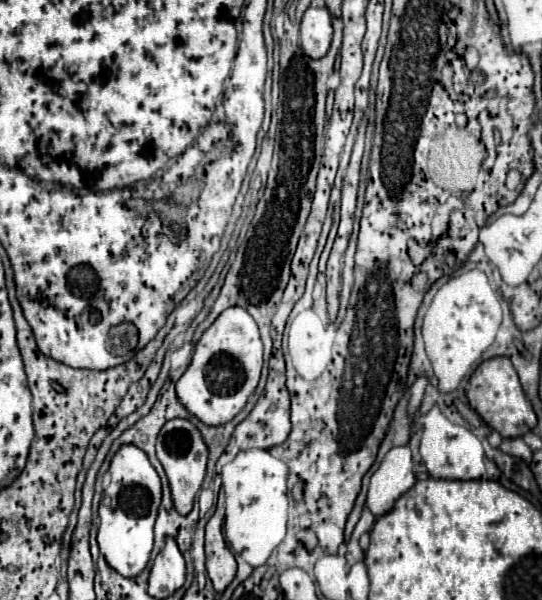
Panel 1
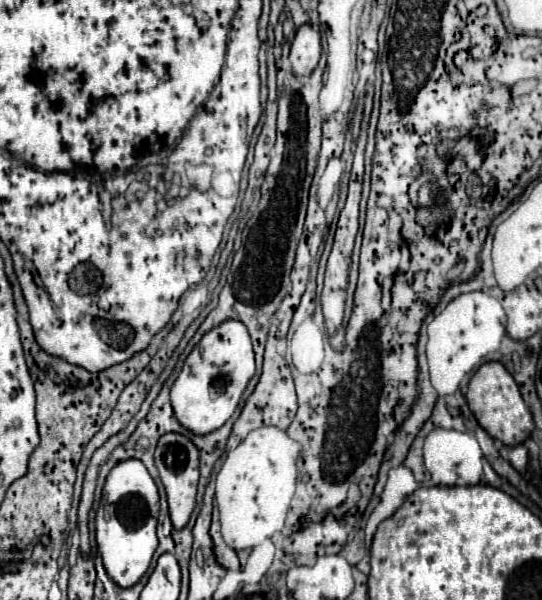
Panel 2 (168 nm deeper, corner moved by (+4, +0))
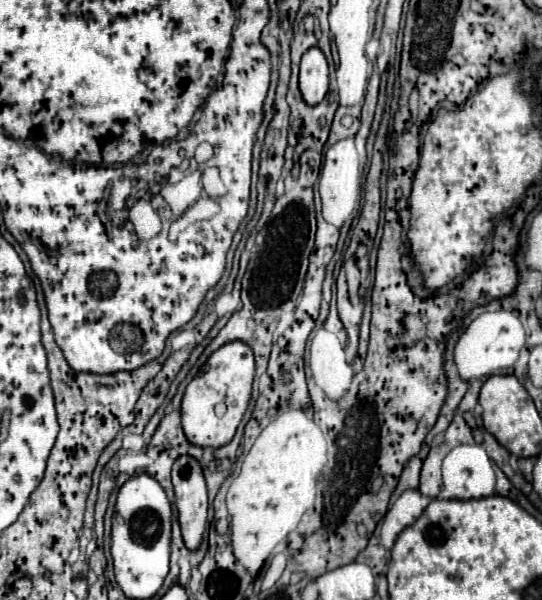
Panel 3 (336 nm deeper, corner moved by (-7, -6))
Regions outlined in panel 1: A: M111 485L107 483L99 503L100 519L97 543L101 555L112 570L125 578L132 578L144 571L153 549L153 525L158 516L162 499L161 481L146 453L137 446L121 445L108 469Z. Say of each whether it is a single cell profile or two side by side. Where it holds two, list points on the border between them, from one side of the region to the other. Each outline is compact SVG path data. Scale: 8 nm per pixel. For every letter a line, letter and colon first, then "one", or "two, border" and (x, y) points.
A: one

